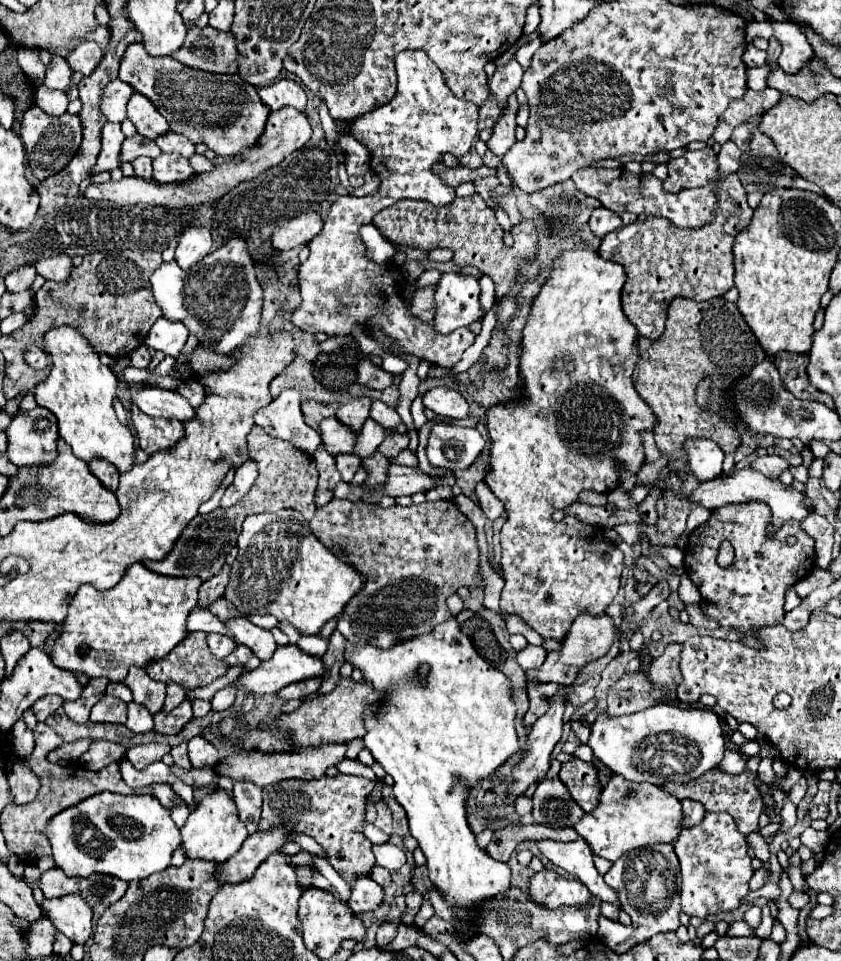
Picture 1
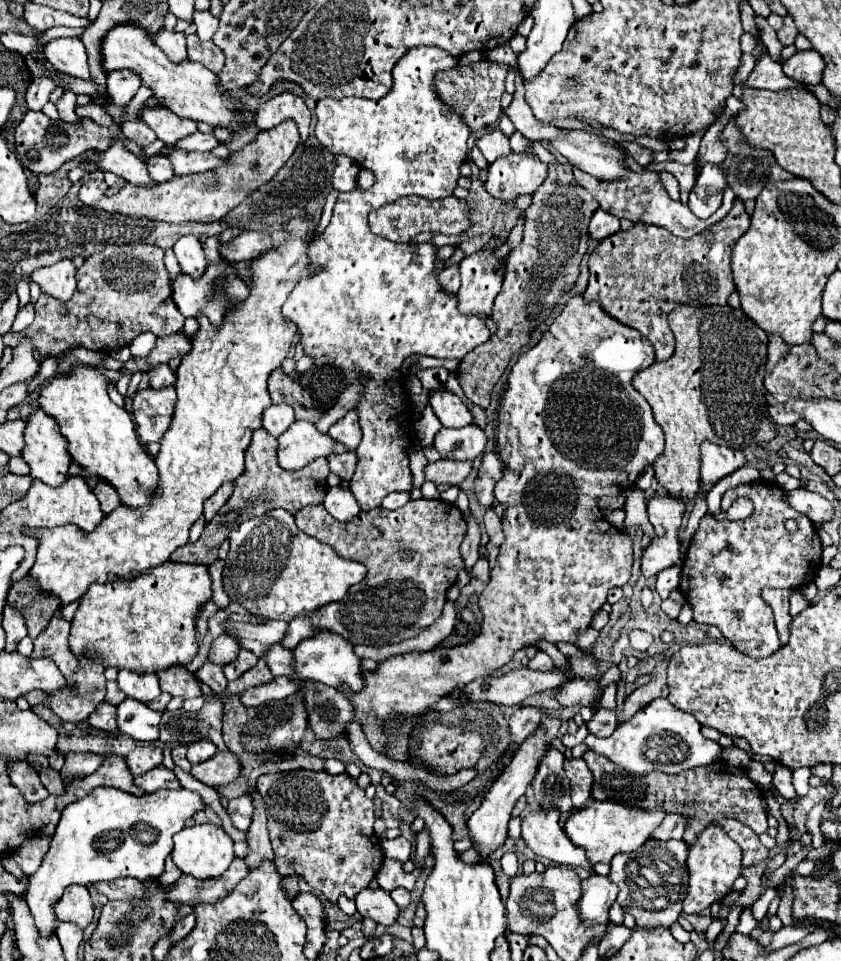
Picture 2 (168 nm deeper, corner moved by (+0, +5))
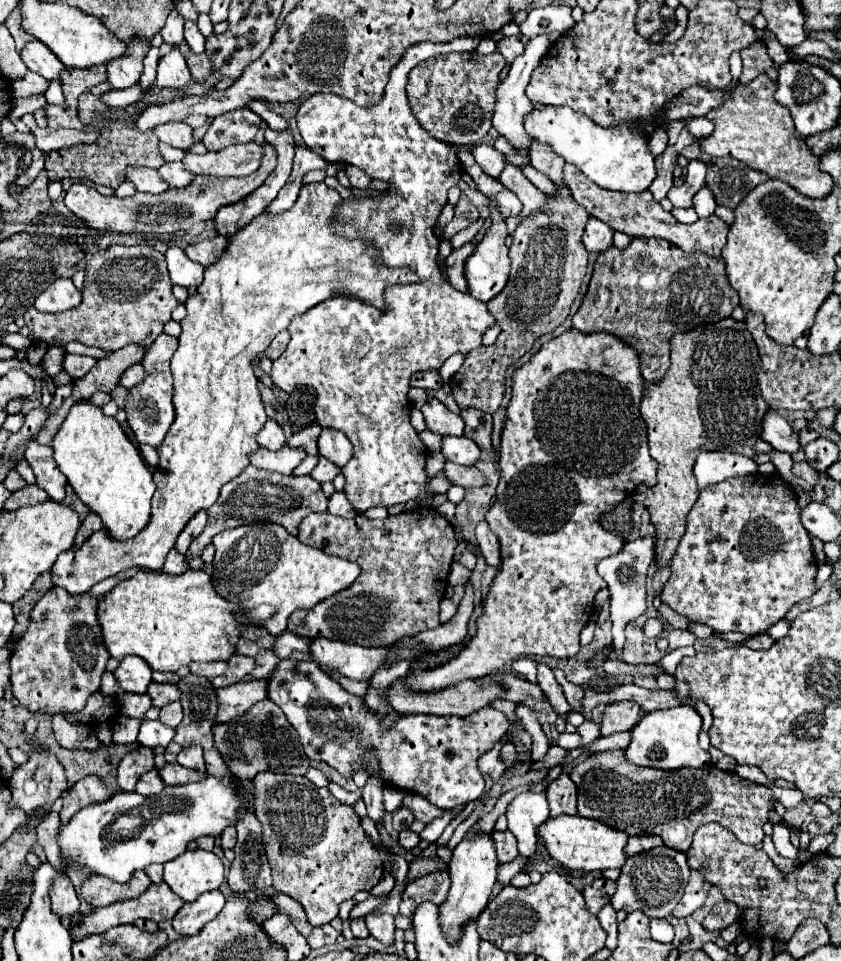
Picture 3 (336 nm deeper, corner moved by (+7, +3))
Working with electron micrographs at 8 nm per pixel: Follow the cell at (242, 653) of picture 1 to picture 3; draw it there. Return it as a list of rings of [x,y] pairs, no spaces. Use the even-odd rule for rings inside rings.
[[[233,655],[229,659],[229,667],[225,671],[225,675],[219,675],[215,677],[211,683],[215,687],[227,687],[227,685],[233,685],[233,683],[239,683],[245,675],[249,675],[255,667],[255,659],[253,657],[245,657],[245,655]]]

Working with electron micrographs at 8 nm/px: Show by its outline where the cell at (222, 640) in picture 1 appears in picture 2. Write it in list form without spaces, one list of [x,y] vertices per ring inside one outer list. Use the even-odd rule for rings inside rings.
[[[220,635],[220,637],[214,639],[214,643],[212,643],[208,659],[210,659],[212,663],[224,667],[224,665],[232,663],[232,661],[238,657],[238,651],[240,651],[240,647],[238,647],[238,643],[236,643],[230,635]]]

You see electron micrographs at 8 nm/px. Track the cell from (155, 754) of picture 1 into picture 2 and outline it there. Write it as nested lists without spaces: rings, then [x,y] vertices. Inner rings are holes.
[[[136,747],[128,757],[126,757],[128,769],[132,775],[142,775],[162,763],[162,749],[158,747]]]

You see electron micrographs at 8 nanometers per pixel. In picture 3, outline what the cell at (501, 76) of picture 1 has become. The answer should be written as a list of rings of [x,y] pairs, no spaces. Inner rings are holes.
[[[477,51],[453,53],[419,63],[407,83],[407,97],[417,121],[439,141],[449,141],[457,147],[481,143],[491,129],[495,89],[503,67],[505,59],[497,51],[491,55],[479,55]]]

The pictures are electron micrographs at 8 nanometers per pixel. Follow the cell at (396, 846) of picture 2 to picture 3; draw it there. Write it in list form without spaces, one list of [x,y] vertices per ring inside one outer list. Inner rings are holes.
[[[405,829],[405,831],[401,831],[399,833],[399,839],[397,839],[397,843],[399,843],[399,847],[403,847],[403,849],[413,849],[417,843],[419,843],[421,839],[419,839],[419,835],[417,833],[413,833],[411,829]]]

